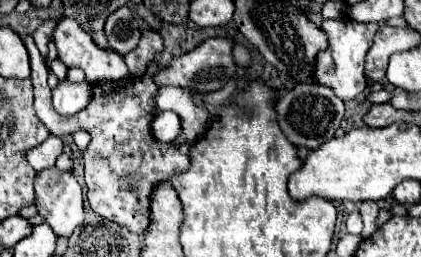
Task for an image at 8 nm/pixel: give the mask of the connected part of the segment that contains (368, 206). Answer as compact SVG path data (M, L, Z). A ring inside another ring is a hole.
M364 201L364 203L360 203L360 215L362 215L362 219L364 219L364 231L362 231L362 237L366 239L366 237L370 237L378 227L374 225L374 221L376 221L376 217L378 217L378 205L374 203L374 201Z

